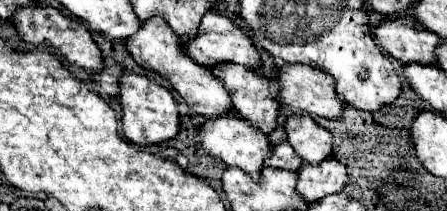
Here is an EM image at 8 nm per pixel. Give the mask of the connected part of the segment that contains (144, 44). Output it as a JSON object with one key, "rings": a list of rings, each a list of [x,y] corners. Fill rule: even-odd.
{"rings":[[[152,17],[150,21],[144,21],[142,27],[136,31],[136,35],[132,35],[124,41],[124,45],[128,47],[134,61],[140,67],[144,67],[148,71],[156,71],[162,77],[166,77],[170,81],[172,89],[184,97],[184,101],[192,107],[192,111],[196,115],[216,117],[220,113],[226,113],[230,109],[230,97],[228,97],[222,81],[212,77],[210,73],[206,73],[208,69],[198,65],[194,59],[190,59],[180,49],[178,43],[180,43],[180,37],[168,27],[168,23],[162,17]]]}

